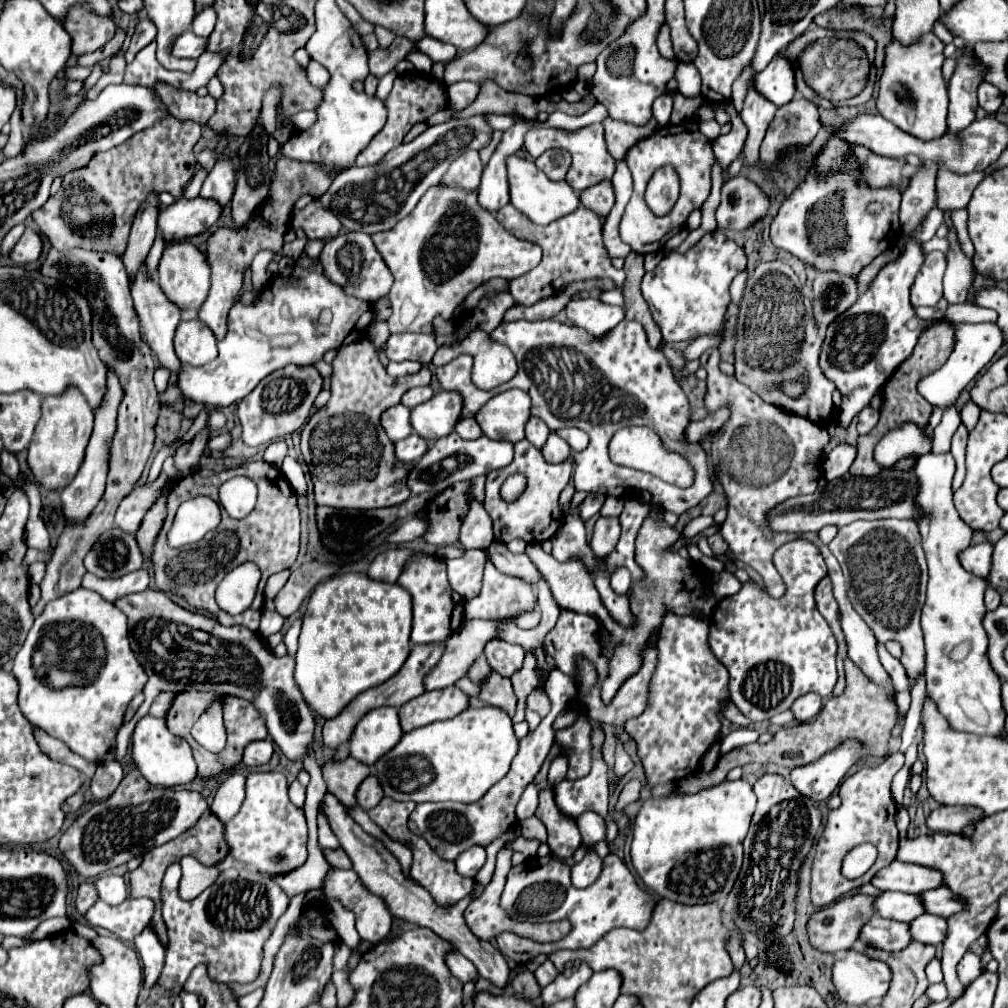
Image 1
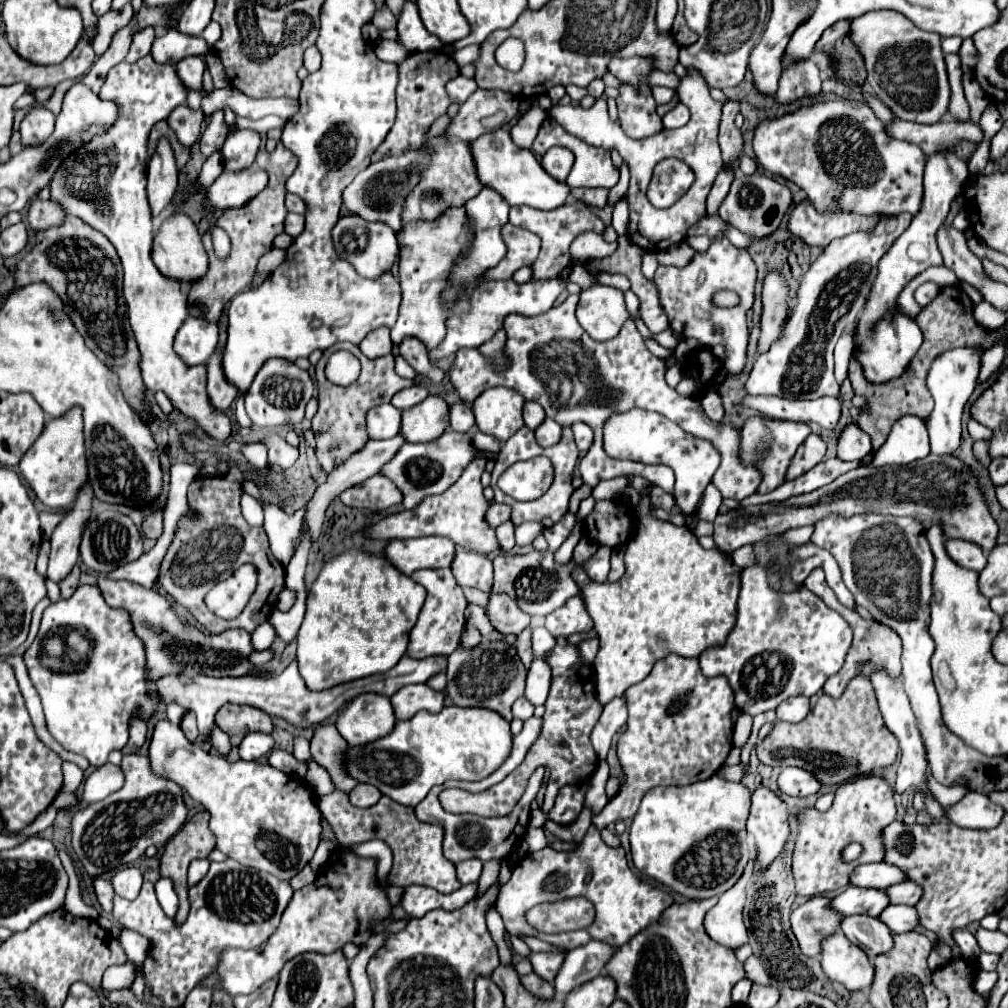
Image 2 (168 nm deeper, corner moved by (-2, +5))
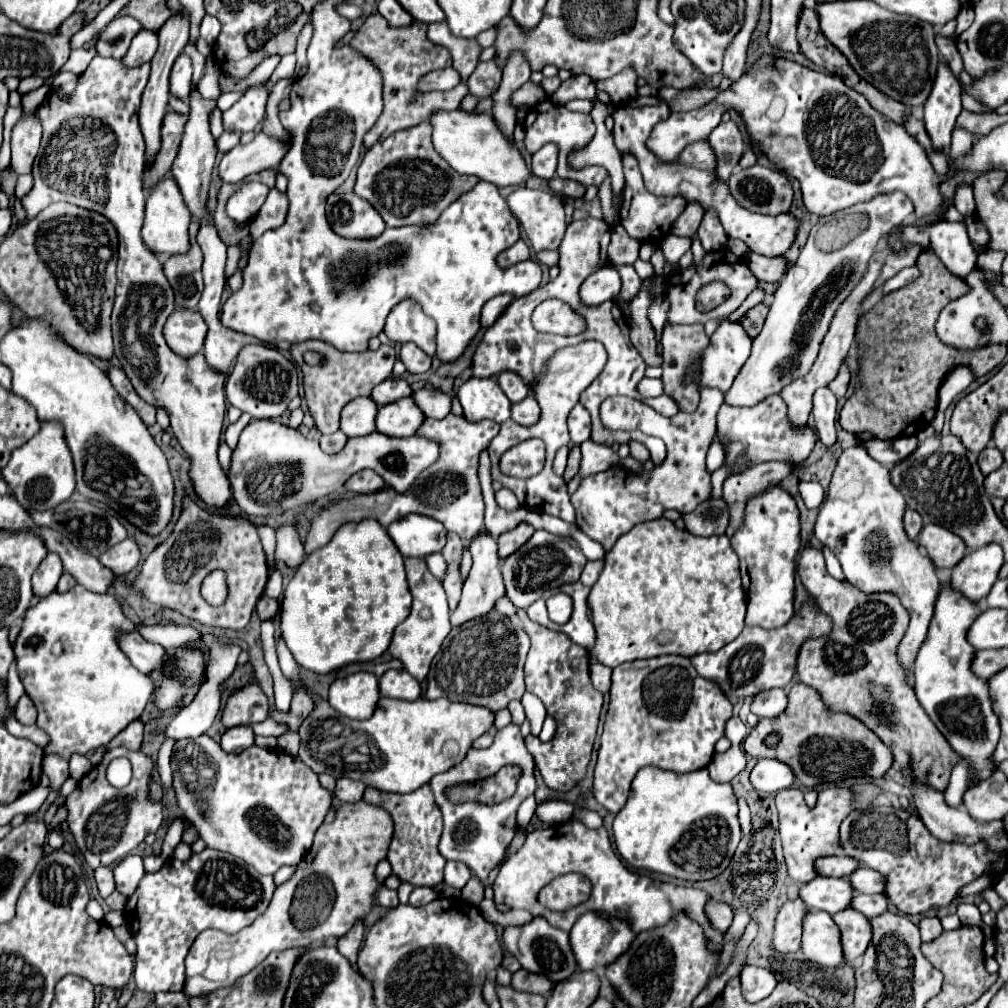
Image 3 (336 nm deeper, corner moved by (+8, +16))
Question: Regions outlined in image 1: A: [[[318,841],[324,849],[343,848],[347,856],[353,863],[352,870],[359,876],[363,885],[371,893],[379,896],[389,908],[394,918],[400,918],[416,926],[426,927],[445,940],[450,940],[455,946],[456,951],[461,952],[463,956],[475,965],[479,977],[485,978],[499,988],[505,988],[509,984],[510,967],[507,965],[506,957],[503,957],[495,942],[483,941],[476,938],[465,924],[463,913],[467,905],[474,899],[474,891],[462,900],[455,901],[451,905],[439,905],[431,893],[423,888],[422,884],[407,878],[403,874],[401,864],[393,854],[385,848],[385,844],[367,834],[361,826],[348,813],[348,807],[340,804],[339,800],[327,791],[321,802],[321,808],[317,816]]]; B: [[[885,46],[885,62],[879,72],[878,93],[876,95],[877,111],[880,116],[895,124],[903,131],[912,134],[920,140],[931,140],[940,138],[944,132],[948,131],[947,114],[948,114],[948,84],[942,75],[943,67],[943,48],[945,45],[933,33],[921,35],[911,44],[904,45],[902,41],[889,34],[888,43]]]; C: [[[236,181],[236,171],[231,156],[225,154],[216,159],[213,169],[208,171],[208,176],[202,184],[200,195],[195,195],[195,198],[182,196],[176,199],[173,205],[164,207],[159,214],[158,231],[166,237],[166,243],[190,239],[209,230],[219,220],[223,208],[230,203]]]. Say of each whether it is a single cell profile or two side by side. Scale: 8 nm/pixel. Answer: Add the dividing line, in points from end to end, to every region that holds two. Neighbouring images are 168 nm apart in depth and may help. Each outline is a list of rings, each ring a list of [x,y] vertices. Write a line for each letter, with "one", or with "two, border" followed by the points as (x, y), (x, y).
A: two, border (321, 808), (321, 812), (326, 817), (340, 846)
B: one
C: two, border (199, 195), (213, 197), (223, 207)

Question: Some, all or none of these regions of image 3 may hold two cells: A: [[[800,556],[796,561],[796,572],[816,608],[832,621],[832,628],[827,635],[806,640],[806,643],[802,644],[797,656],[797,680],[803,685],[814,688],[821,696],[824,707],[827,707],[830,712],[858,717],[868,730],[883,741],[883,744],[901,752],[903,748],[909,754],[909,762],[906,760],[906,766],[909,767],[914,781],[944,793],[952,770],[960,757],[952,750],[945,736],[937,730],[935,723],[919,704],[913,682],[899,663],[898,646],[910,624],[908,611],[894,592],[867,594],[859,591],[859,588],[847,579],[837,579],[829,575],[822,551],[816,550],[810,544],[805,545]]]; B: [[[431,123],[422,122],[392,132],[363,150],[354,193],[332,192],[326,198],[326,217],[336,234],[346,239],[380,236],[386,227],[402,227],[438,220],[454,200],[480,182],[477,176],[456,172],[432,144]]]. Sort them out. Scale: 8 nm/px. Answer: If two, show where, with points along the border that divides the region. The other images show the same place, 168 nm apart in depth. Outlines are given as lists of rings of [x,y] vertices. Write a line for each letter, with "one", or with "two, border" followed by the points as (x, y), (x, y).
A: one
B: two, border (354, 192), (372, 205), (386, 226)

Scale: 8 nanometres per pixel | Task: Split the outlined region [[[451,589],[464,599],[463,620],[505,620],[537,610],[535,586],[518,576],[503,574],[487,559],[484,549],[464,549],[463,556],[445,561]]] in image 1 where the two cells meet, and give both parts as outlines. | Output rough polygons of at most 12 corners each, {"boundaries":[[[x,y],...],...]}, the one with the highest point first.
{"boundaries":[[[484,549],[445,561],[451,589],[464,601],[480,594]],[[486,559],[462,618],[515,620],[536,611],[534,585]]]}

